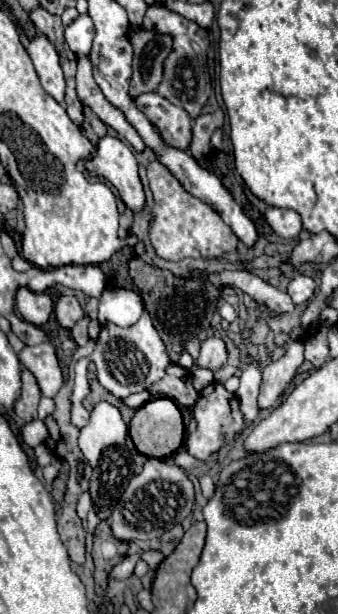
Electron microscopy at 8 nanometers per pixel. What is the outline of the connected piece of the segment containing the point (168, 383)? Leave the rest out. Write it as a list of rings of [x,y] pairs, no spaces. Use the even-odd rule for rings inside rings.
[[[170,365],[166,375],[164,375],[164,379],[154,383],[148,391],[154,397],[158,397],[158,395],[170,397],[176,403],[180,403],[184,407],[190,407],[190,409],[194,407],[194,403],[198,399],[198,393],[192,387],[192,375],[190,375],[190,371],[180,367],[180,365]]]

